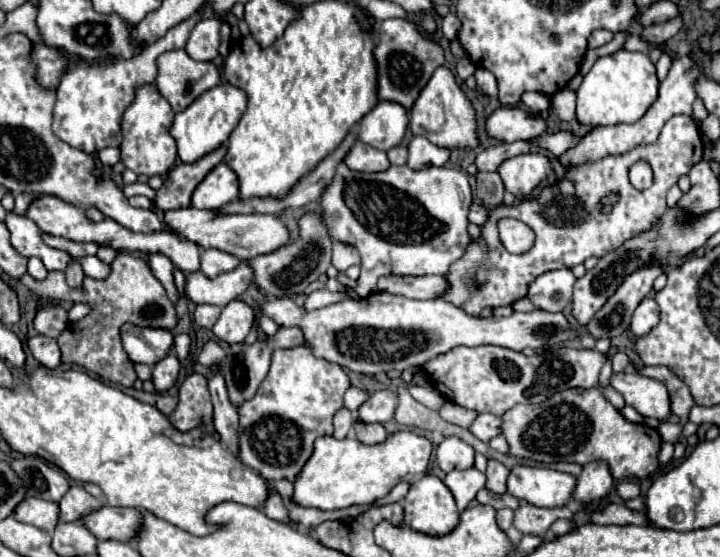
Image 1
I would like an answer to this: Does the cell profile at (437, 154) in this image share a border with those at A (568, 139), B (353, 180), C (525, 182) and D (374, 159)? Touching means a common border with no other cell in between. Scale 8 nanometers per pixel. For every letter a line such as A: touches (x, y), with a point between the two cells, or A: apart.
A: apart
B: touches (425, 167)
C: apart
D: apart

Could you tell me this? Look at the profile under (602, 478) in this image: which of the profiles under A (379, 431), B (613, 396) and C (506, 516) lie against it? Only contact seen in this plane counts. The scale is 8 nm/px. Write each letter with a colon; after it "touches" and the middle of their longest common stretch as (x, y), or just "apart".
A: apart
B: apart
C: apart

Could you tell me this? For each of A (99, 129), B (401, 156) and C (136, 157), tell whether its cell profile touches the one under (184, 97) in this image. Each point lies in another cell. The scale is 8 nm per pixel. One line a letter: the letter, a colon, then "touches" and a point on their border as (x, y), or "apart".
A: touches (158, 55)
B: apart
C: touches (164, 97)

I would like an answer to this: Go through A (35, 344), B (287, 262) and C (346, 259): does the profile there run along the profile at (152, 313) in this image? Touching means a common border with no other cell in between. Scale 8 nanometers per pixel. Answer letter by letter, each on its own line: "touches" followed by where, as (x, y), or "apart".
A: touches (59, 349)
B: apart
C: apart

